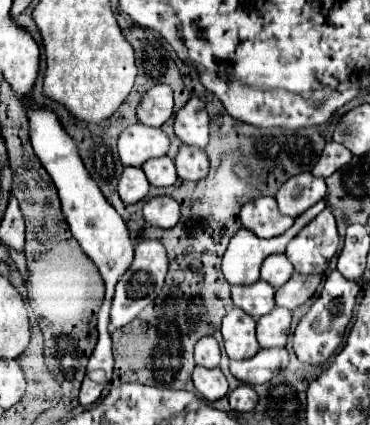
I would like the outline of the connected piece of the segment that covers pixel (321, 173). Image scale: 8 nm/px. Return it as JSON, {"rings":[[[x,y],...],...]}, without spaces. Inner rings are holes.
{"rings":[[[328,142],[320,160],[318,160],[318,164],[312,168],[312,174],[316,178],[328,178],[336,170],[346,166],[350,160],[352,160],[352,152],[348,148],[344,148],[338,142]]]}

